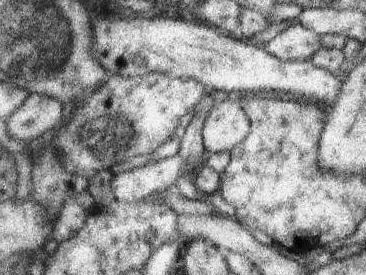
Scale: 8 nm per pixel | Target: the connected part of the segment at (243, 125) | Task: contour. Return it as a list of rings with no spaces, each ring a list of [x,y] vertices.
[[[231,99],[217,103],[204,130],[209,154],[229,154],[252,133],[252,122],[241,101]]]

